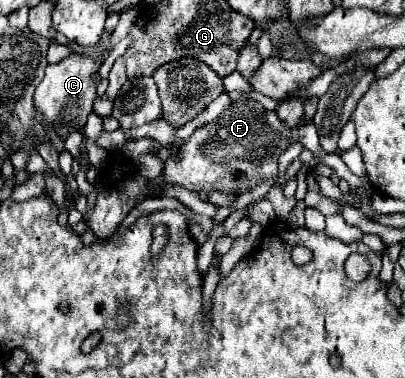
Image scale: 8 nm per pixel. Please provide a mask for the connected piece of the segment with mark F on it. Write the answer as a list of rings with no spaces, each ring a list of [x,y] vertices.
[[[240,99],[232,103],[224,113],[194,131],[194,135],[182,145],[178,153],[178,161],[170,157],[166,161],[166,173],[164,179],[156,179],[158,187],[170,185],[182,185],[188,191],[222,191],[222,193],[244,193],[254,189],[264,179],[272,179],[278,173],[278,157],[286,147],[292,143],[300,143],[306,149],[313,152],[321,164],[332,168],[340,179],[344,179],[350,186],[350,191],[362,190],[371,196],[374,187],[367,177],[358,177],[342,161],[338,153],[327,154],[319,143],[316,127],[312,123],[298,125],[294,129],[288,129],[274,111],[266,111],[258,101],[254,99]]]

